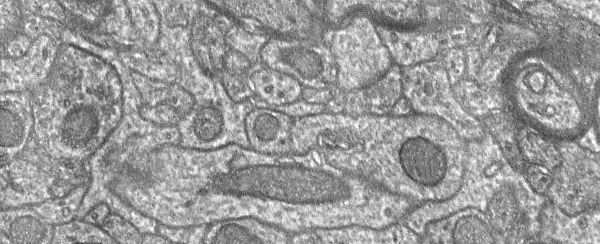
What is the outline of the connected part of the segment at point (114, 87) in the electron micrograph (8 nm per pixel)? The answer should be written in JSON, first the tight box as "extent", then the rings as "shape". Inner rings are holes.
{"extent":[32,45,122,162],"shape":[[[60,45],[58,55],[49,77],[32,94],[32,114],[34,119],[33,136],[38,145],[54,161],[68,159],[86,162],[87,159],[104,143],[109,134],[118,126],[122,118],[122,85],[114,68],[102,59],[72,45]]]}

